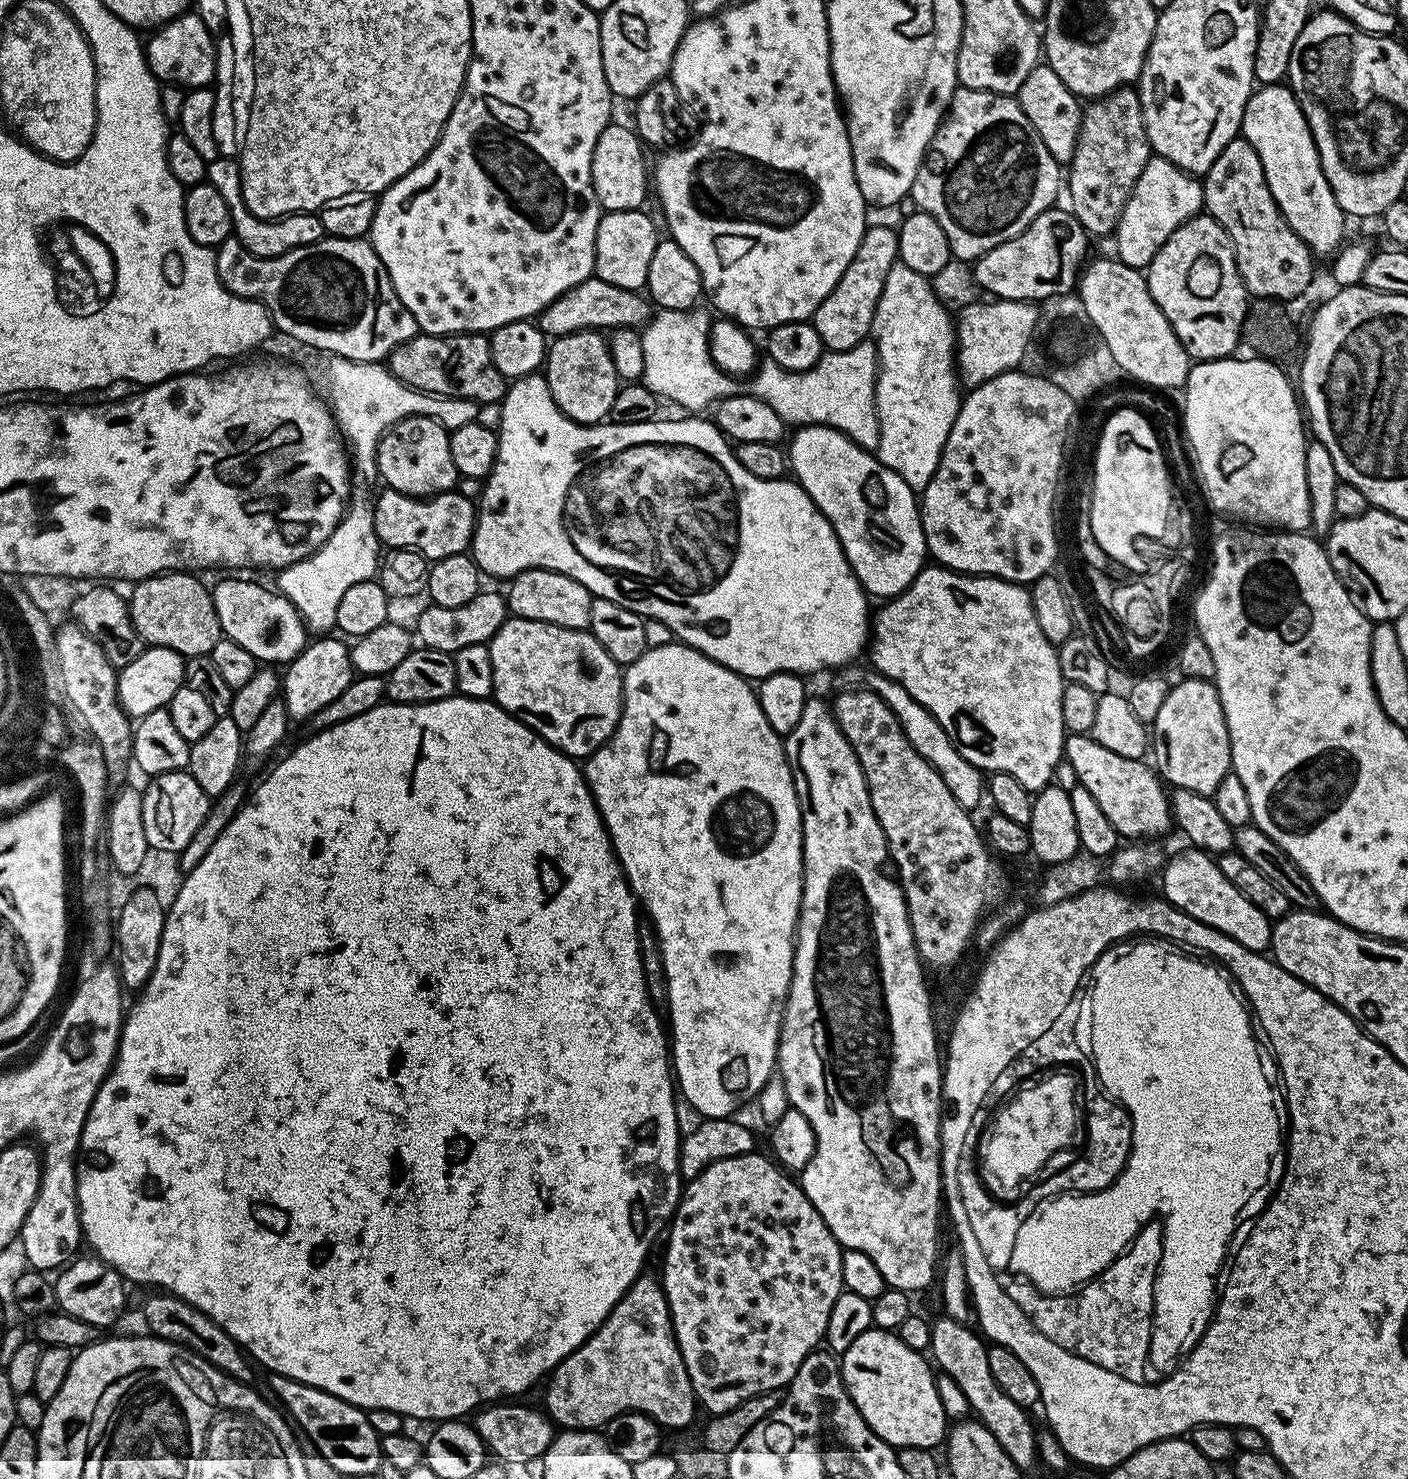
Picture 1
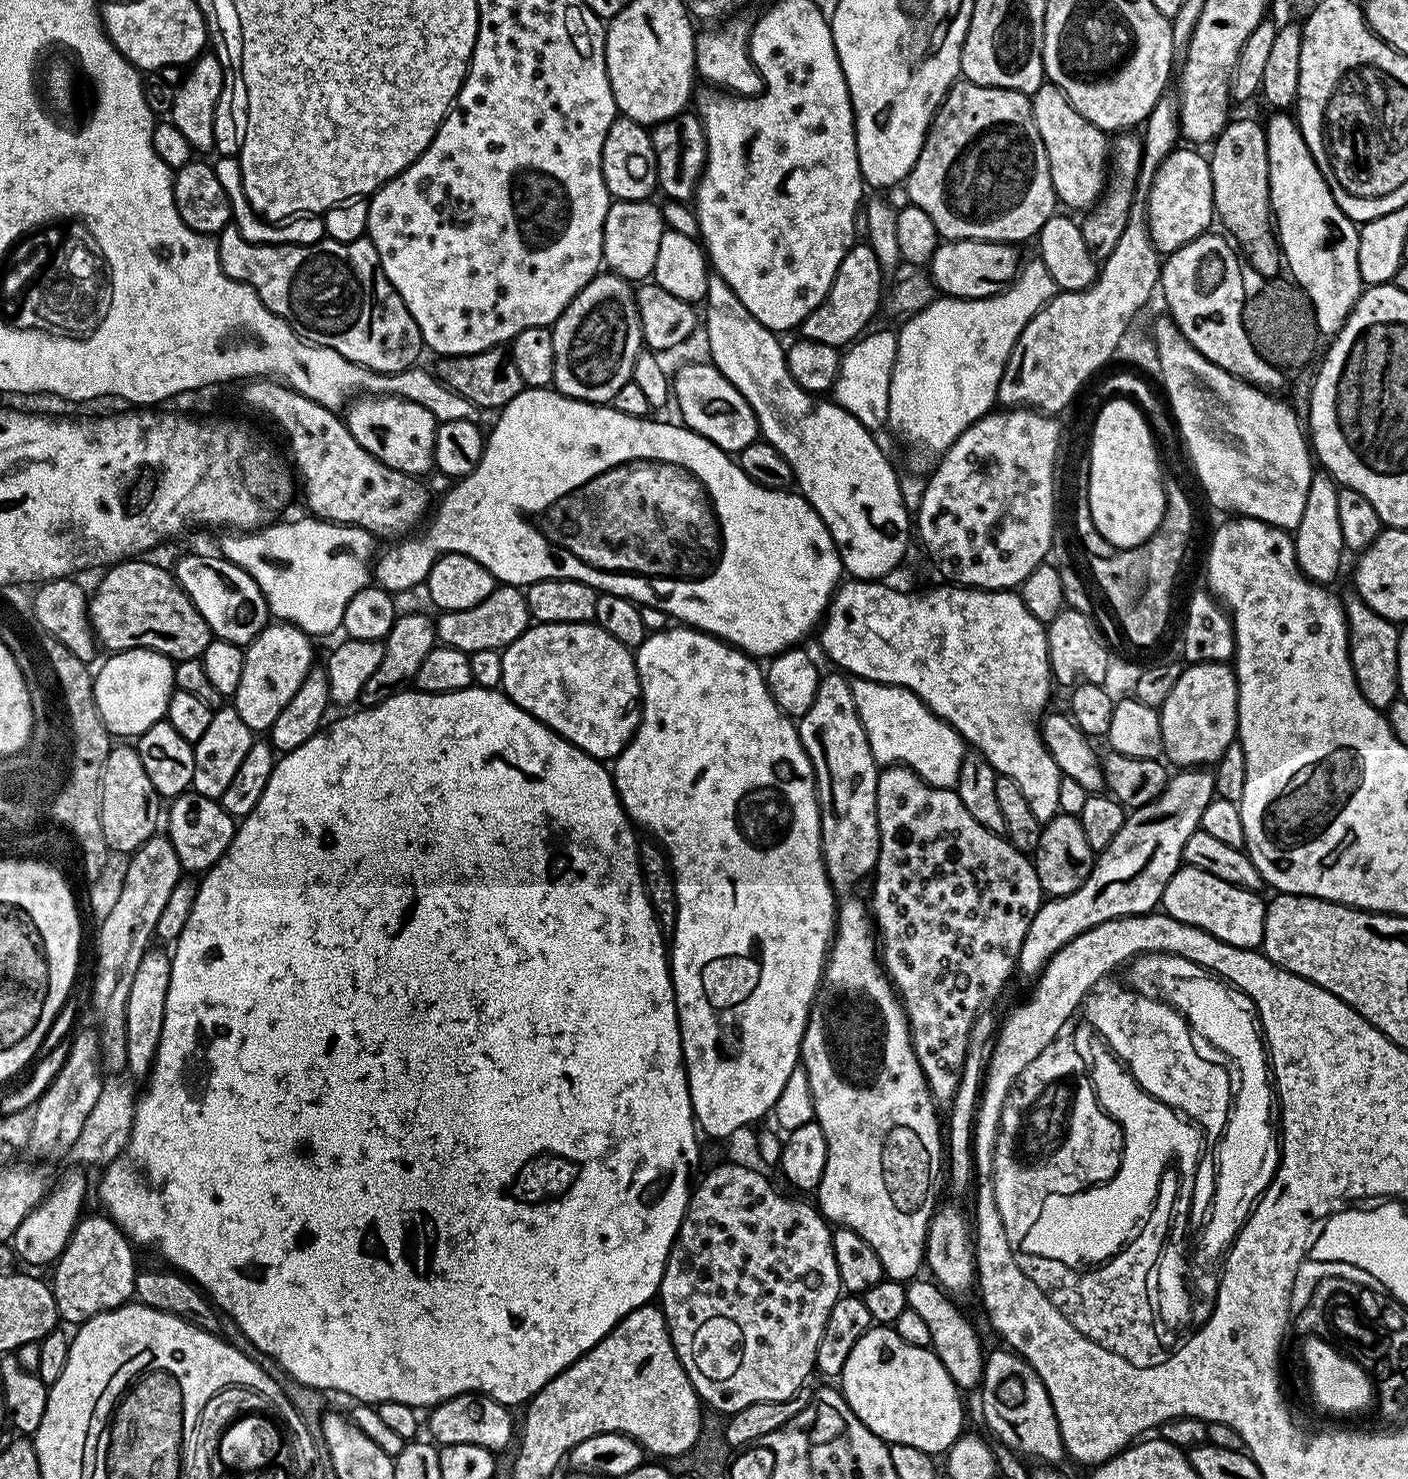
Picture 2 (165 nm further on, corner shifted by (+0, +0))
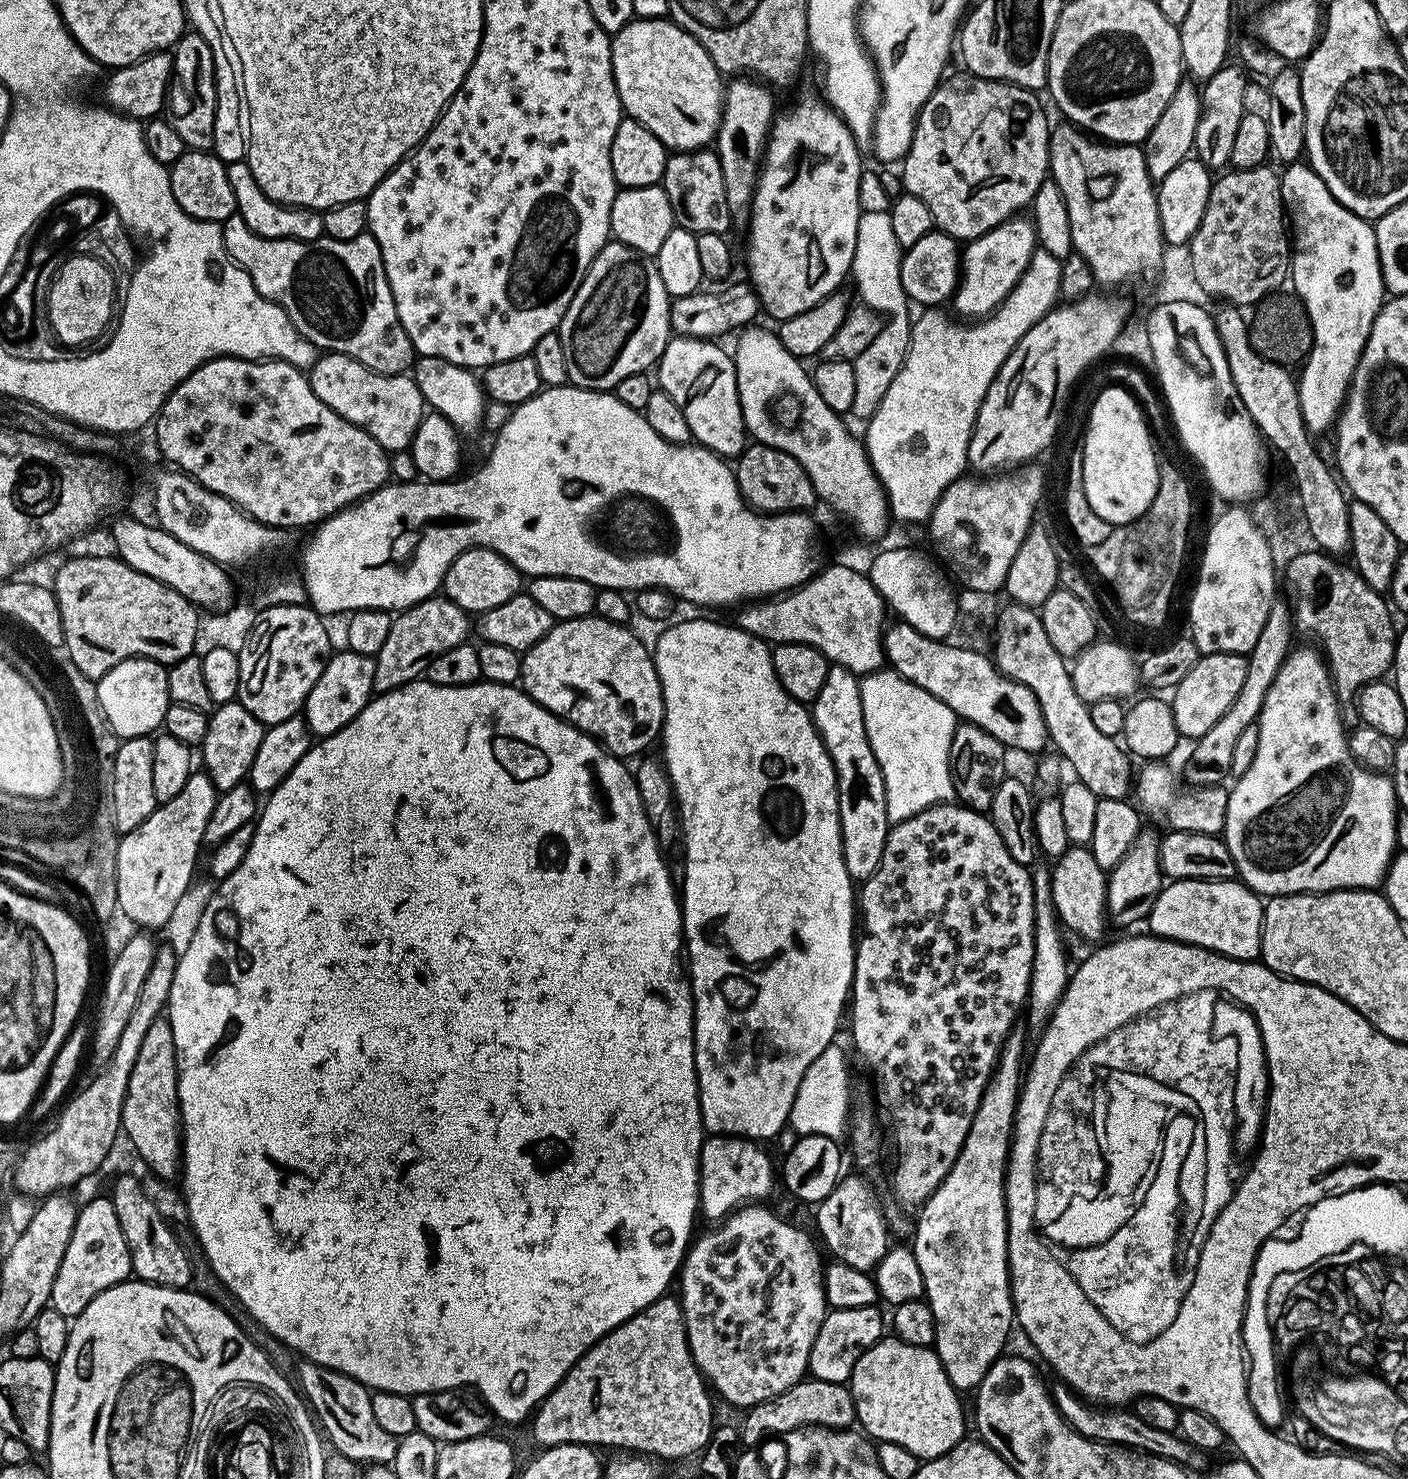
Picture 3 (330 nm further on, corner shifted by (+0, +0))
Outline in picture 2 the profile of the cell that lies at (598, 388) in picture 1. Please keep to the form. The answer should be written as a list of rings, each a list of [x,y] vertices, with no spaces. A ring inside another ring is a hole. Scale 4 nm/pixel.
[[[597,274],[566,306],[564,313],[551,325],[554,338],[554,378],[552,384],[563,396],[584,400],[587,404],[607,405],[632,379],[635,360],[645,347],[643,326],[636,306],[636,291],[629,281],[615,274]]]

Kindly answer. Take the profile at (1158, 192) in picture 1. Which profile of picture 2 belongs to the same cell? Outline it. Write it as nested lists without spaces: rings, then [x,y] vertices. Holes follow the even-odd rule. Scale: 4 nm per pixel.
[[[1177,146],[1154,174],[1148,195],[1148,229],[1153,246],[1161,254],[1186,246],[1186,242],[1204,235],[1213,227],[1209,157],[1200,152],[1203,151],[1192,146]]]

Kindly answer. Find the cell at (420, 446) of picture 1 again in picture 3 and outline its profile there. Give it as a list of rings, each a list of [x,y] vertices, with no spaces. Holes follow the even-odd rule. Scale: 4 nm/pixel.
[[[324,352],[317,355],[316,363],[312,365],[307,373],[310,386],[334,414],[346,418],[354,426],[364,428],[378,446],[382,446],[384,451],[393,454],[395,452],[407,452],[414,442],[414,434],[426,414],[426,405],[422,390],[418,390],[415,379],[411,375],[401,374],[398,376],[387,376],[381,372],[375,372],[366,367],[362,362],[350,358],[341,352]]]

